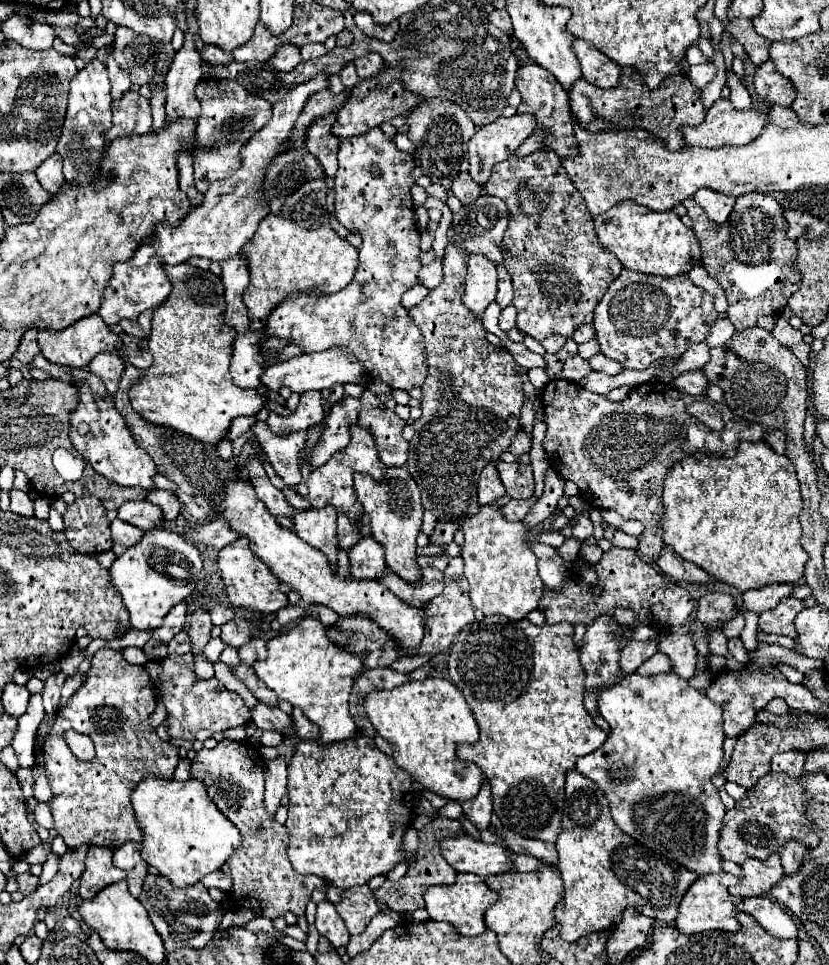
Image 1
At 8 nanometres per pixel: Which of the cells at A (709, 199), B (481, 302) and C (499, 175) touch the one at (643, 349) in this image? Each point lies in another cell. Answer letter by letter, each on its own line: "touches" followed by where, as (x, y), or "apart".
A: apart
B: apart
C: touches (604, 294)

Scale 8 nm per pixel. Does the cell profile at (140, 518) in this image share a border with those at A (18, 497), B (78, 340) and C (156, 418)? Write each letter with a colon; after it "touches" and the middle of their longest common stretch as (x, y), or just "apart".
A: apart
B: apart
C: apart

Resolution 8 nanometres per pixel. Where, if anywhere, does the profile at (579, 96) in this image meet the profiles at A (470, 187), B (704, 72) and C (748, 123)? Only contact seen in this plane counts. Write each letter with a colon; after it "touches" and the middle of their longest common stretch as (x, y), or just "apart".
A: apart
B: touches (692, 82)
C: touches (692, 126)

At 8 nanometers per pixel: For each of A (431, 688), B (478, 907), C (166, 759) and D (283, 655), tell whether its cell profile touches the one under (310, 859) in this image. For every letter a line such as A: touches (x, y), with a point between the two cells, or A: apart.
A: touches (401, 768)
B: apart
C: apart
D: touches (338, 740)

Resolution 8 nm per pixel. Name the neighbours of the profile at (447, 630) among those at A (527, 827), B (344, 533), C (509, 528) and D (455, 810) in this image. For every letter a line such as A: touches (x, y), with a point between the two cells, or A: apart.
A: touches (456, 634)
B: apart
C: touches (467, 582)
D: apart

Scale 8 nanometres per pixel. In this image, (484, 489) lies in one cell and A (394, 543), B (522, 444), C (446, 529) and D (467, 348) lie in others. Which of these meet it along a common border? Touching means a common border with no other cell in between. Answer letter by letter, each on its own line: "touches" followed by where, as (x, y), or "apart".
A: apart
B: apart
C: apart
D: touches (478, 480)

